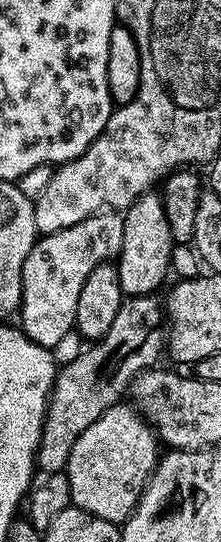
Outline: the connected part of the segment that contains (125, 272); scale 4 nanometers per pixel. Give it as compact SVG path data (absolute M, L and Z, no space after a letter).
M149 192L138 196L123 211L122 248L115 263L122 292L130 298L143 294L156 294L164 277L170 274L174 243L170 236L170 224L166 224L166 210L162 208L159 193Z

